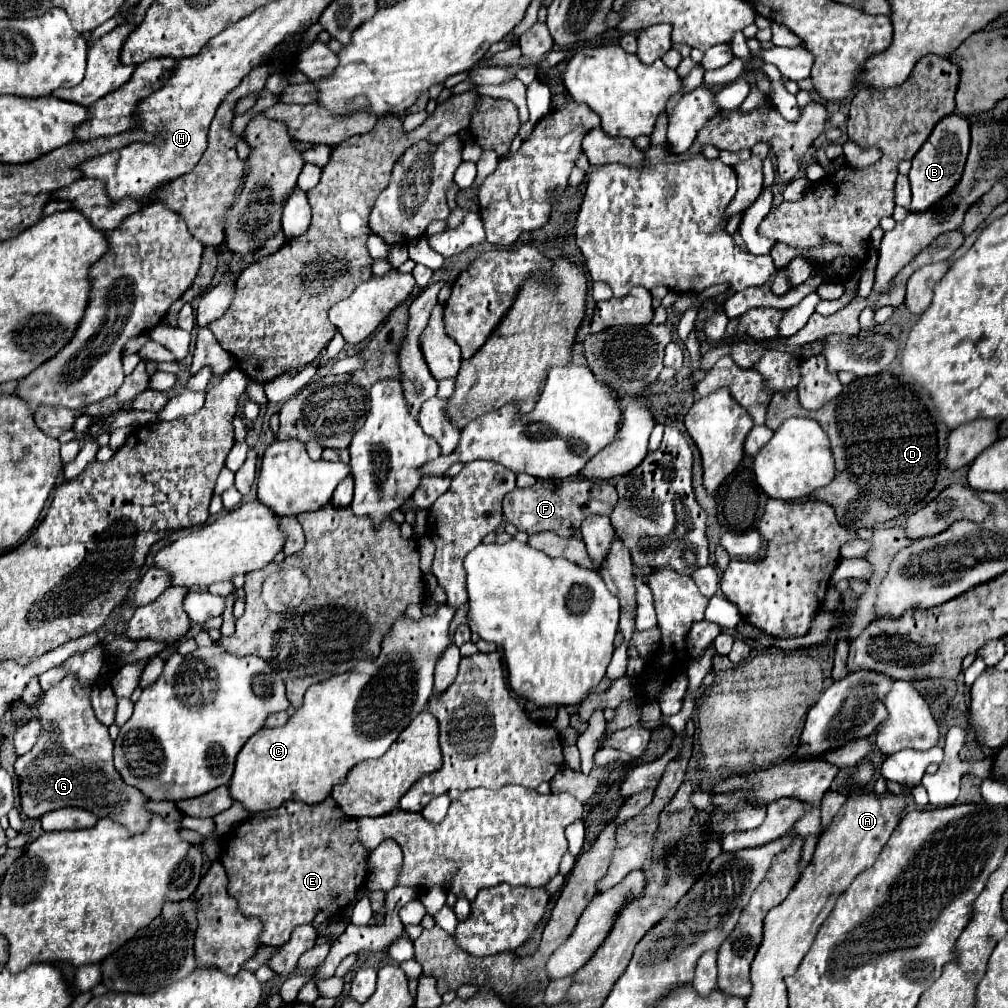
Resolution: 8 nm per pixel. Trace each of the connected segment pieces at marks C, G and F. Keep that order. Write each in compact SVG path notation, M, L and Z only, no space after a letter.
M441 605L435 615L423 617L419 621L401 615L393 621L389 635L383 639L379 657L359 661L359 669L355 667L353 671L333 675L327 681L309 687L303 699L303 707L299 707L283 727L263 727L243 745L243 749L237 755L235 773L229 785L231 797L235 801L241 801L243 807L253 813L277 809L285 801L317 805L329 797L333 785L341 783L355 763L363 759L381 757L397 739L397 735L429 703L429 697L433 693L435 663L451 643L449 625L453 615L455 609L447 605Z
M73 673L65 675L65 679L49 689L49 691L41 691L37 695L37 705L35 721L39 721L41 731L37 737L37 743L33 745L33 749L25 755L21 755L15 761L15 773L19 777L19 795L21 795L21 811L31 817L31 819L39 819L41 815L45 815L47 811L53 809L61 809L61 807L81 807L81 809L89 809L93 811L97 817L111 817L117 823L125 825L131 833L139 833L145 831L151 813L145 809L147 797L137 791L135 787L127 785L121 775L115 771L113 767L113 741L109 737L107 727L95 717L91 705L91 691L93 685L91 683L81 683Z
M563 479L563 481L537 481L529 489L515 487L503 499L503 513L509 523L529 535L541 531L555 531L561 537L571 537L575 527L591 515L611 515L617 503L617 491L609 481Z

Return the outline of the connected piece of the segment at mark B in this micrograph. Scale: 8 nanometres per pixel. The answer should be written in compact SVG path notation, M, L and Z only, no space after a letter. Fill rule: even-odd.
M957 113L943 117L931 131L925 145L913 157L913 167L909 171L909 181L913 191L911 211L925 211L933 207L943 195L947 195L953 189L953 185L959 181L963 173L967 153L969 153L969 119Z

